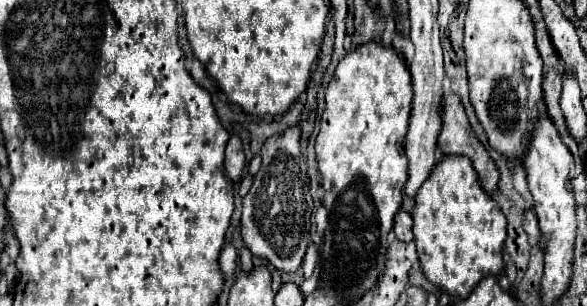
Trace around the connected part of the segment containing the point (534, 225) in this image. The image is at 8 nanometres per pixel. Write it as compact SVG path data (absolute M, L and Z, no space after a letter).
M526 209L526 213L524 213L524 231L526 231L530 237L540 237L536 213L534 213L532 209Z

